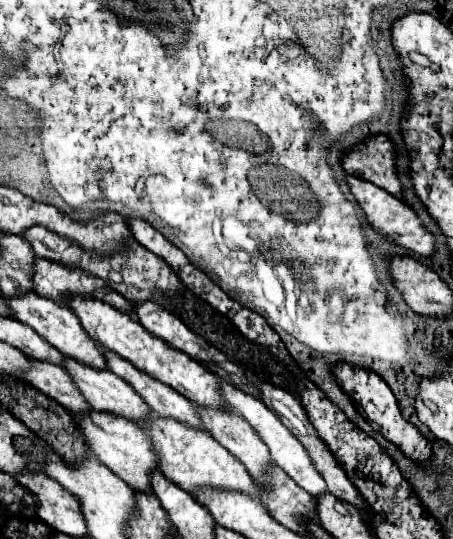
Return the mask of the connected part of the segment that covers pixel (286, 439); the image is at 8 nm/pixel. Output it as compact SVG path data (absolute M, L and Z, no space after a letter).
M220 383L220 395L224 395L224 401L236 413L240 413L252 425L252 429L256 429L256 433L260 433L260 439L268 445L268 451L272 453L272 461L276 461L276 465L282 467L296 481L296 485L300 485L304 491L312 493L314 497L318 497L318 495L322 495L322 493L328 491L324 479L314 469L314 465L312 465L306 449L300 445L300 441L282 425L282 421L260 399L256 399L256 397L252 397L252 395L240 391L240 389L236 389L234 385L228 385L228 383Z

